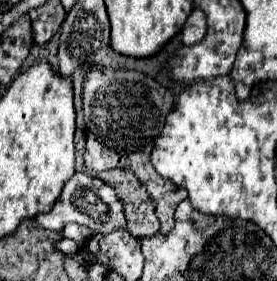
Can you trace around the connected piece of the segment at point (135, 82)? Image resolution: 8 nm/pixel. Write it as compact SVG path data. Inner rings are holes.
M91 70L83 84L83 114L87 134L85 166L91 170L111 170L115 166L133 168L141 186L155 202L155 212L161 222L161 234L173 228L173 212L181 200L187 198L185 190L179 190L171 180L161 178L151 164L153 142L163 130L163 122L175 104L175 96L169 88L155 78L137 70Z

